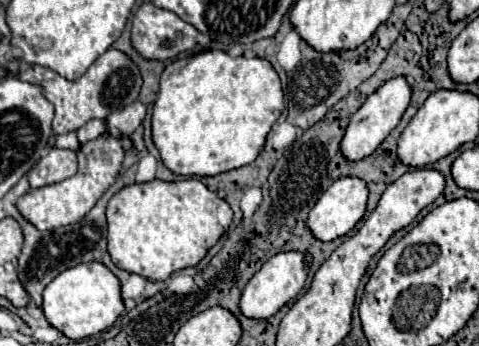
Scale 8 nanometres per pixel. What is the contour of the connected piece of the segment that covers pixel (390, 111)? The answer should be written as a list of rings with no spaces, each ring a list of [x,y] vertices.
[[[395,76],[391,80],[387,80],[379,90],[375,90],[365,104],[353,114],[347,132],[341,140],[341,152],[345,154],[345,158],[349,160],[361,160],[369,154],[373,154],[373,150],[391,134],[391,130],[399,124],[405,108],[409,106],[411,100],[411,86],[407,82],[405,76]]]

